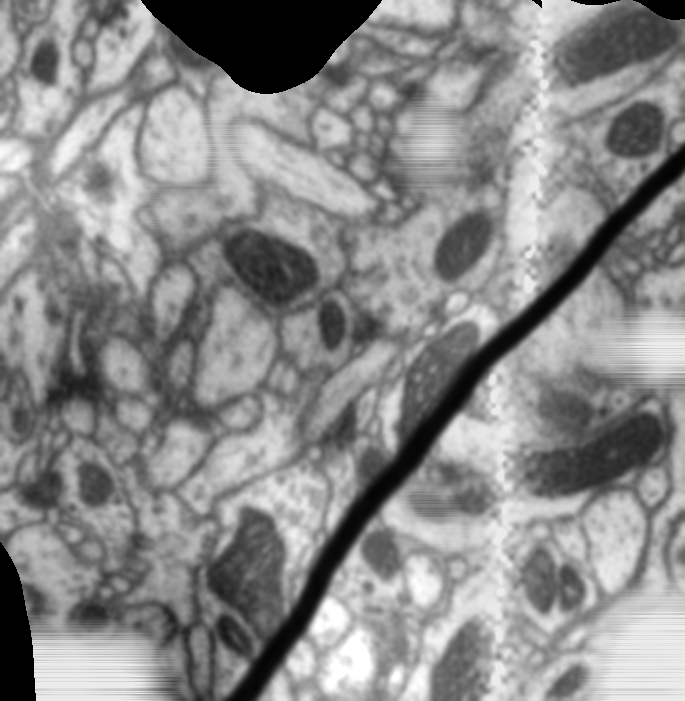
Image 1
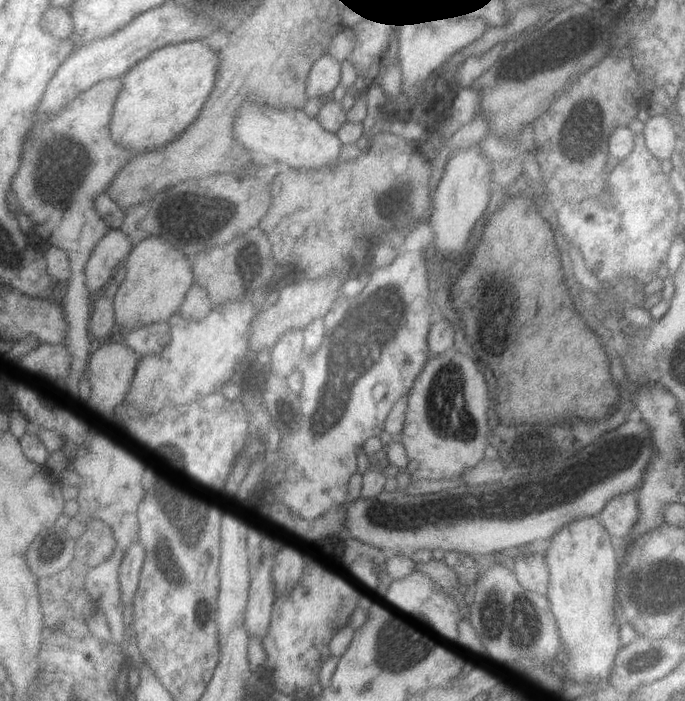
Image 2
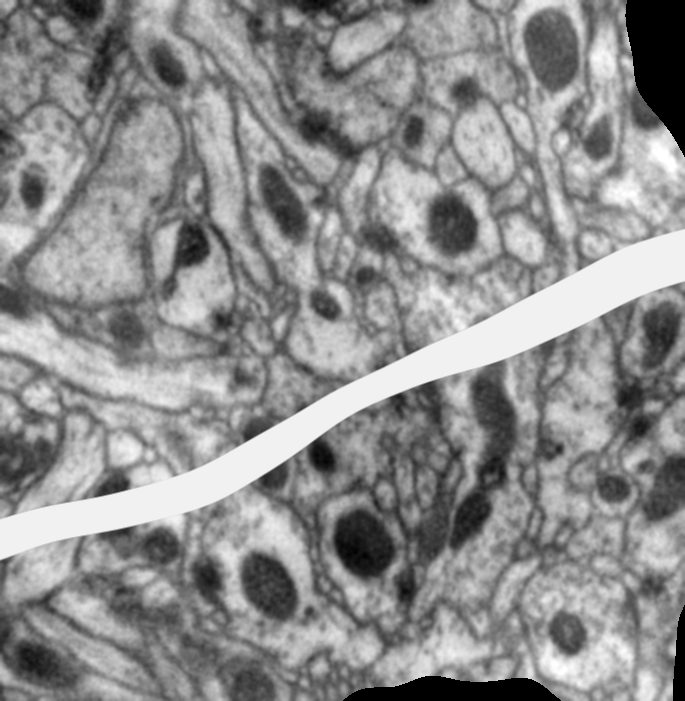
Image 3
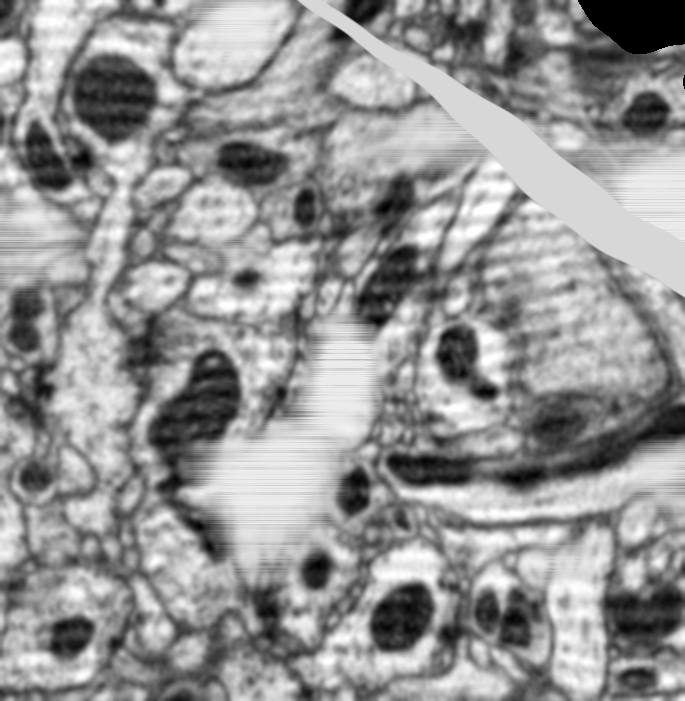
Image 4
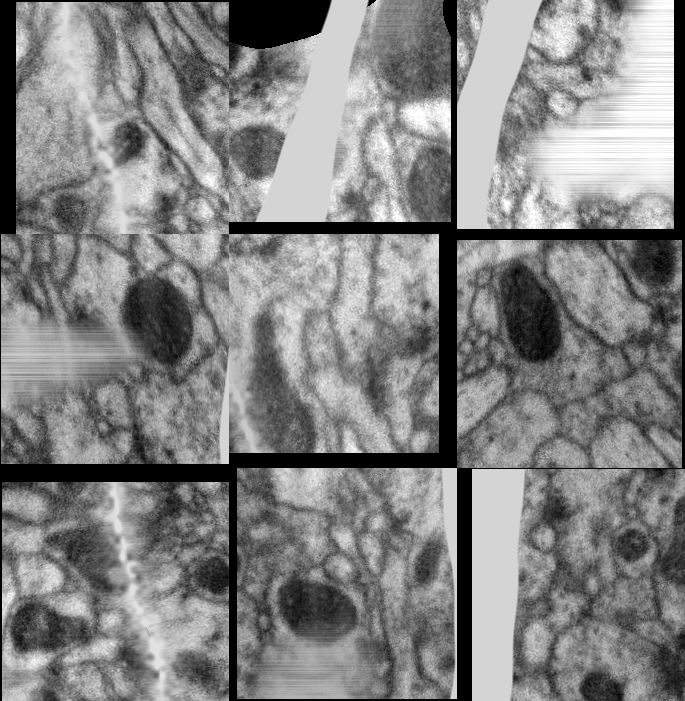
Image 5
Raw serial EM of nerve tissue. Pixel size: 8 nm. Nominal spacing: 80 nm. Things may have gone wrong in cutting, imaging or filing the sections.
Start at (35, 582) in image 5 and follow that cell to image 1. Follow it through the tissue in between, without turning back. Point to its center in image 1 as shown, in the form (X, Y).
(569, 537)

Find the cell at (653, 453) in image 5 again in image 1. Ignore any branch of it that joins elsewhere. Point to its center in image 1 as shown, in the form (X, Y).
(246, 341)

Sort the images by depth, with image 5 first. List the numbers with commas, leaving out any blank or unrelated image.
5, 3, 4, 2, 1

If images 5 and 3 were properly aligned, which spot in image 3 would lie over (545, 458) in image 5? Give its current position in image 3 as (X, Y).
(414, 114)

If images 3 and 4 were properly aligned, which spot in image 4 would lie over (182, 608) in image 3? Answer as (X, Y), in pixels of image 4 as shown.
(461, 666)

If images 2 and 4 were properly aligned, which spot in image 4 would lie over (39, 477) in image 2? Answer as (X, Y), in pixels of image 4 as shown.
(14, 408)

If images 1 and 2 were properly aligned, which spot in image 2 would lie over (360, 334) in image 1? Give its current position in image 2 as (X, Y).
(281, 279)

